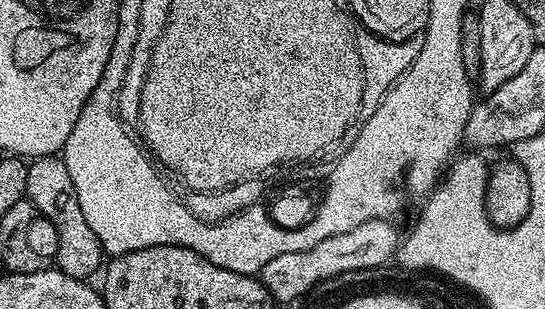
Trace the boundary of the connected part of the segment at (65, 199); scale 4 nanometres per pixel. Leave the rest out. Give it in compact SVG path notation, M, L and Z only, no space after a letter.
M62 155L40 156L27 164L26 199L31 200L33 206L37 206L40 214L57 230L56 269L86 281L95 271L98 273L104 267L103 247L101 242L97 242L97 234L89 230L85 214L81 214L81 202L77 202L77 190L73 190L73 178L69 178L69 166L65 166Z

